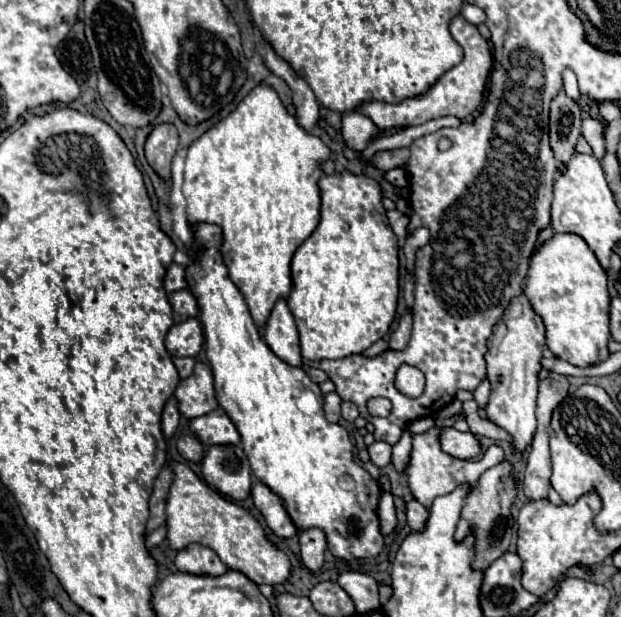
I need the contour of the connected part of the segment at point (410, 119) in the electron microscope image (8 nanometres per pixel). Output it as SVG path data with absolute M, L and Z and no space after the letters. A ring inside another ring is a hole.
M456 16L450 24L450 32L452 38L462 44L464 50L464 58L458 66L454 66L452 70L448 70L426 94L416 96L416 98L408 98L400 104L386 104L386 102L366 102L358 108L358 112L366 114L368 118L374 120L376 126L410 126L410 124L424 124L428 120L440 118L440 116L456 116L460 120L468 118L470 114L474 114L478 110L478 106L482 104L484 98L484 90L486 90L486 82L492 70L492 52L488 42L480 36L480 32L470 26L462 16Z

